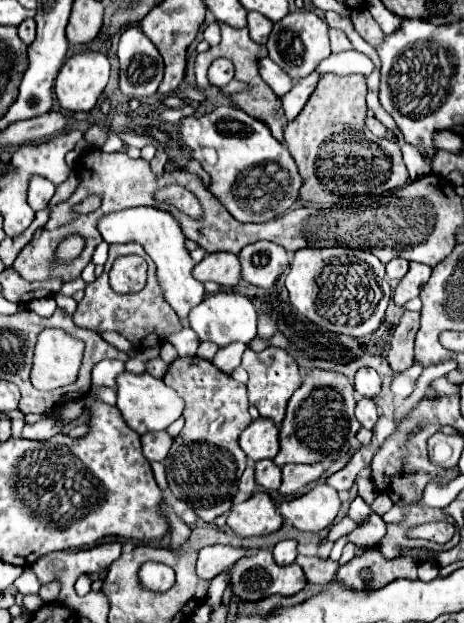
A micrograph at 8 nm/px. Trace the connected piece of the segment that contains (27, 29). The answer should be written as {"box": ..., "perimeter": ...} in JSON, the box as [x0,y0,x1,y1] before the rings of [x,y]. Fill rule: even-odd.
{"box":[18,19,36,45],"perimeter":[[[34,19],[22,21],[22,23],[18,25],[18,35],[20,35],[20,39],[22,39],[26,45],[30,45],[30,43],[36,39],[36,21],[34,21]]]}

